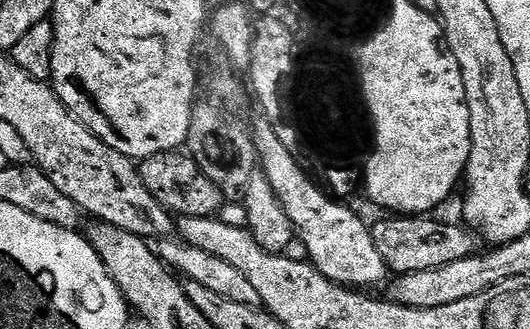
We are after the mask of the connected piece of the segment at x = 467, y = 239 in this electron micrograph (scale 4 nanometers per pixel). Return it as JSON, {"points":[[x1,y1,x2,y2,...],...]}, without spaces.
{"points":[[396,215,380,218,384,219,371,224,372,240,374,246,378,248,382,261,386,261,389,272,397,276,406,273,422,273,422,269,438,269,438,265,450,265,450,261,462,261,466,257,477,254,476,232,465,229,459,222,458,224,443,223,440,219,432,219,436,217,422,215]]}

